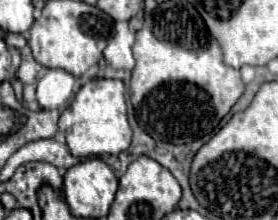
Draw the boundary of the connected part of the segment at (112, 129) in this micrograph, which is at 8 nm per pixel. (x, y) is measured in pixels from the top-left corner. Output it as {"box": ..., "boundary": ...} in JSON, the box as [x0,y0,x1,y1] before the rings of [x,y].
{"box":[59,78,131,158],"boundary":[[[93,78],[75,96],[73,104],[61,112],[59,130],[67,136],[67,146],[77,158],[119,154],[131,144],[131,126],[127,122],[125,86],[121,80]]]}

